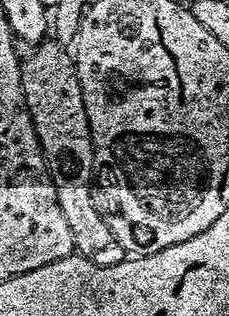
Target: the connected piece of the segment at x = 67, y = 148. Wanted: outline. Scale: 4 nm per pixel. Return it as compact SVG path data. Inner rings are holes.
M48 39L45 40L42 44L38 45L36 48L31 50L32 53L29 57L25 56L23 58L21 67L20 67L20 78L22 79L22 91L24 92L24 105L30 111L30 119L34 123L36 128L36 138L40 140L40 146L44 152L44 161L48 164L48 174L50 179L54 183L54 191L58 195L58 207L62 207L62 215L66 215L66 223L70 223L70 231L72 232L72 243L77 254L81 253L86 260L89 261L92 265L97 265L97 270L108 271L111 265L116 265L120 260L126 257L125 251L116 242L116 236L110 231L110 227L104 221L104 215L100 212L95 200L94 200L94 158L92 155L92 132L88 126L88 116L86 115L86 107L84 106L84 100L82 99L82 87L78 83L78 75L76 74L76 63L71 56L68 57L65 51L65 48L58 44L55 40Z

